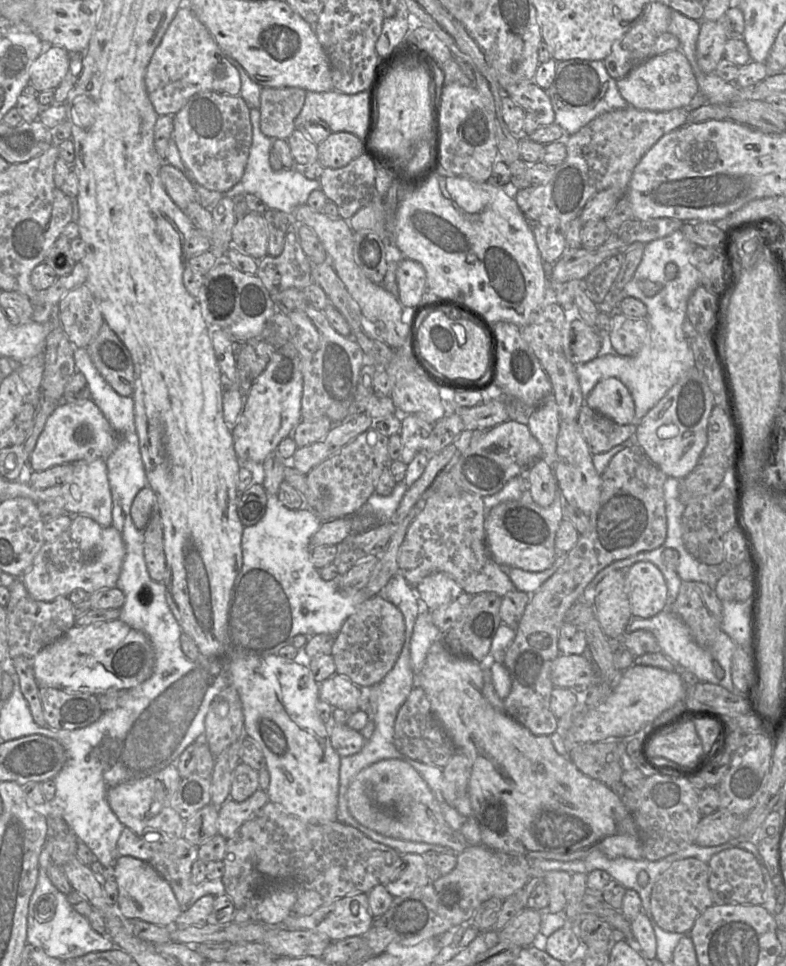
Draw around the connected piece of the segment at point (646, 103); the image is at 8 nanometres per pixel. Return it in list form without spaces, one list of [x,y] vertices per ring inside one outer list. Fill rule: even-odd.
[[[679,49],[652,56],[625,77],[617,80],[617,88],[629,106],[653,112],[688,107],[696,101],[700,94],[691,64]]]

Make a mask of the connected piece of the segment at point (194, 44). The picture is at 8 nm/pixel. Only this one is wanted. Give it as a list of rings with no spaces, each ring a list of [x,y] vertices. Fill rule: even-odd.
[[[186,3],[177,10],[155,48],[144,81],[148,97],[158,116],[175,115],[199,92],[213,91],[237,96],[241,89],[239,72]]]

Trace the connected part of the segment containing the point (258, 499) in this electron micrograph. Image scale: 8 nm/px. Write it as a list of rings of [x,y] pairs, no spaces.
[[[250,485],[245,491],[238,492],[237,513],[244,527],[257,524],[265,515],[267,492],[263,485]]]

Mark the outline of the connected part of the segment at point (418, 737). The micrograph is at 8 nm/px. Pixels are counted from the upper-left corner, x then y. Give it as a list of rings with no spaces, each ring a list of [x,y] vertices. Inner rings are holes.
[[[415,686],[399,709],[395,724],[393,742],[396,749],[414,761],[426,765],[444,768],[457,752],[452,739],[431,710],[430,702],[424,690]]]

